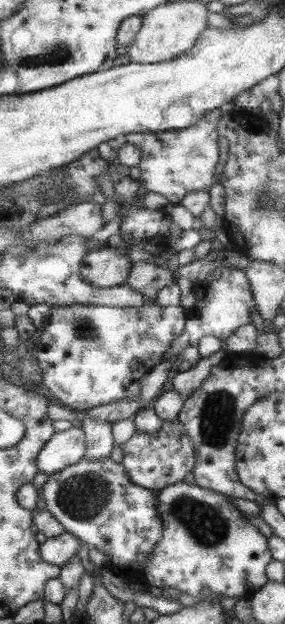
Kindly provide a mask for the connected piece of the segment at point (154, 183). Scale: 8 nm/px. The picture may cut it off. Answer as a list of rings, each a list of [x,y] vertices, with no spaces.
[[[225,109],[209,113],[190,128],[164,132],[132,133],[127,143],[136,144],[143,153],[139,164],[140,181],[150,192],[163,195],[173,205],[181,205],[192,191],[210,192],[220,164],[220,118]]]

